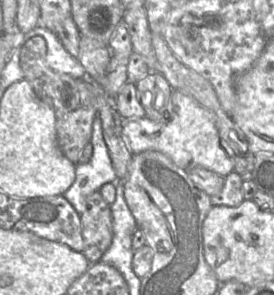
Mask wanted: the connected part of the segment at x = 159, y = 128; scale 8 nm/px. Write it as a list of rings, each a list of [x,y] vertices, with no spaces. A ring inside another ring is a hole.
[[[173,90],[167,105],[168,118],[163,123],[157,123],[146,116],[141,118],[128,118],[123,120],[122,135],[126,140],[130,152],[139,154],[147,150],[156,150],[167,155],[178,167],[187,169],[190,165],[199,165],[211,170],[222,177],[226,177],[234,170],[233,160],[220,144],[219,134],[212,113],[199,104],[191,96]]]

